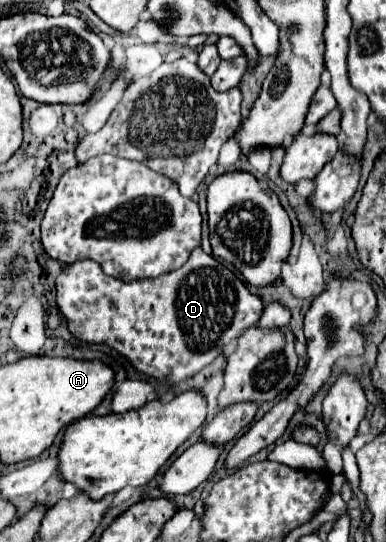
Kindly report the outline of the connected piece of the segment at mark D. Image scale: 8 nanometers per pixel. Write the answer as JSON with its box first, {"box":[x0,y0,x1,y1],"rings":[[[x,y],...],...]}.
{"box":[57,248,265,384],"rings":[[[195,248],[189,260],[163,276],[143,278],[135,282],[123,282],[119,278],[111,278],[99,270],[93,260],[79,260],[69,264],[57,278],[57,306],[67,320],[67,326],[75,338],[81,342],[105,342],[115,348],[119,354],[131,360],[131,364],[159,382],[177,384],[201,368],[205,368],[213,360],[213,350],[221,352],[223,344],[237,340],[249,326],[257,324],[265,302],[259,294],[249,292],[249,288],[239,280],[235,272],[223,268],[219,260],[211,254],[203,252],[203,248]]]}

